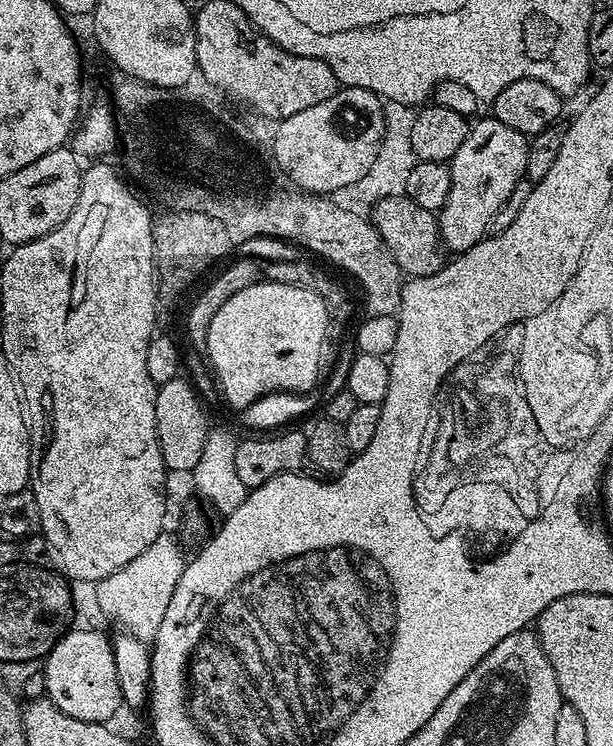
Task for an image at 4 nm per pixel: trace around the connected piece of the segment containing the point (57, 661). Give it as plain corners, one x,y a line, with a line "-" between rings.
78,628
65,632
43,661
46,696
58,706
58,710
62,710
62,714
70,714
70,718
103,724
111,721
111,716
122,708
116,652
107,635
104,637
100,632

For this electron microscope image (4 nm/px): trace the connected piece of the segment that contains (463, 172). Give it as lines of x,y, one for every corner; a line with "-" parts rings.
494,118
487,119
477,119
469,127
466,142
458,146
450,161
450,194
446,194
446,202
438,213
438,236
452,254
473,248
489,235
490,218
510,198
510,190
525,179
529,137

